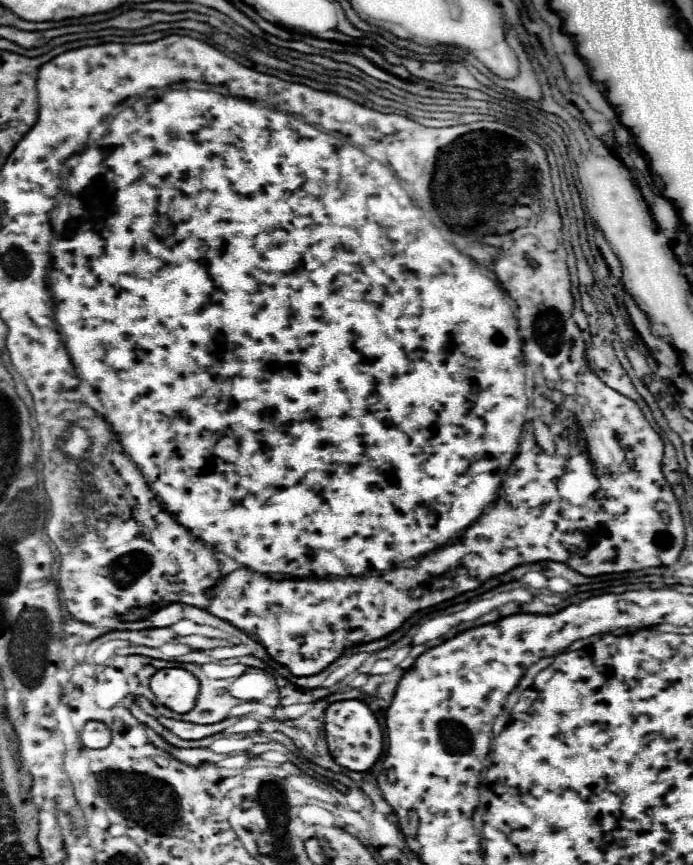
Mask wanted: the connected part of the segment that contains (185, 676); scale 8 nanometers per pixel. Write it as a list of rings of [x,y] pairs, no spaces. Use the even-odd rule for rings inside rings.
[[[182,667],[160,669],[150,679],[150,689],[156,695],[158,703],[176,713],[186,713],[192,709],[198,697],[198,687],[200,683],[196,677]]]

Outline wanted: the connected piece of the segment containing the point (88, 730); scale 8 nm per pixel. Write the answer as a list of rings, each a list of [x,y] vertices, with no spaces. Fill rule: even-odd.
[[[88,721],[82,729],[82,743],[90,749],[108,747],[112,741],[112,731],[100,721]]]

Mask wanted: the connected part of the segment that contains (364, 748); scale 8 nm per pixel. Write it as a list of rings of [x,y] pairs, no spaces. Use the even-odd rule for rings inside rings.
[[[338,701],[332,703],[326,709],[326,741],[330,755],[334,757],[334,749],[340,753],[334,757],[334,761],[350,771],[368,771],[374,761],[382,753],[382,729],[374,717],[374,713],[368,709],[362,701]]]

